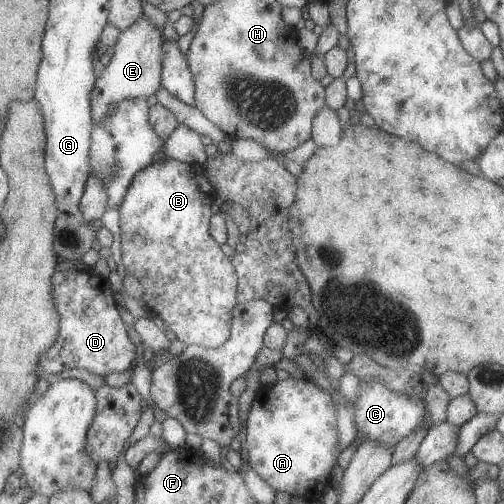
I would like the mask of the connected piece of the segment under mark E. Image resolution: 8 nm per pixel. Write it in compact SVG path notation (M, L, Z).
M144 14L135 20L135 24L120 31L109 63L96 78L90 92L90 115L95 124L101 124L105 114L120 100L133 97L146 99L160 87L162 40L159 29Z

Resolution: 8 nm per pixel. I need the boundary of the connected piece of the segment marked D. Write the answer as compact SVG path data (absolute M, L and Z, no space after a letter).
M77 268L57 270L51 275L51 298L59 314L59 326L55 342L38 358L45 373L57 375L67 368L82 368L105 376L132 368L133 360L137 360L135 344L127 336L107 278Z

